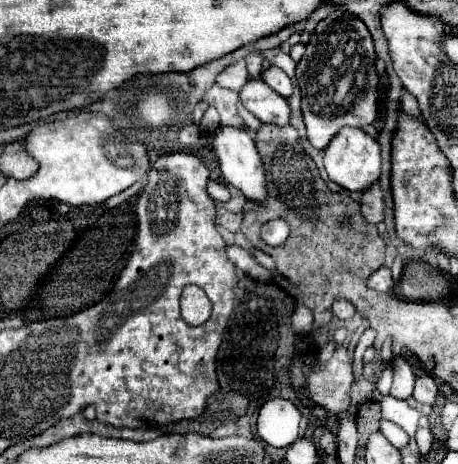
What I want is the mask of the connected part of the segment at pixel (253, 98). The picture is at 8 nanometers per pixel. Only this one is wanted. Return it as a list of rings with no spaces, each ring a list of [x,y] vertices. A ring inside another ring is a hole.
[[[250,79],[240,89],[240,101],[262,123],[272,123],[280,127],[290,123],[288,101],[282,99],[274,89],[270,89],[262,79]]]

